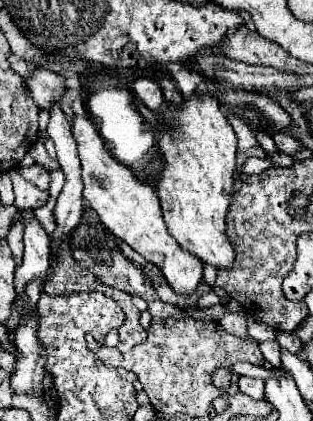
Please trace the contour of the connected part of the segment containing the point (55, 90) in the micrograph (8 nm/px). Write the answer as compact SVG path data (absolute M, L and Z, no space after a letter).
M35 67L23 83L31 99L37 103L37 107L47 109L47 111L51 109L53 103L59 103L65 91L65 79L45 67Z

